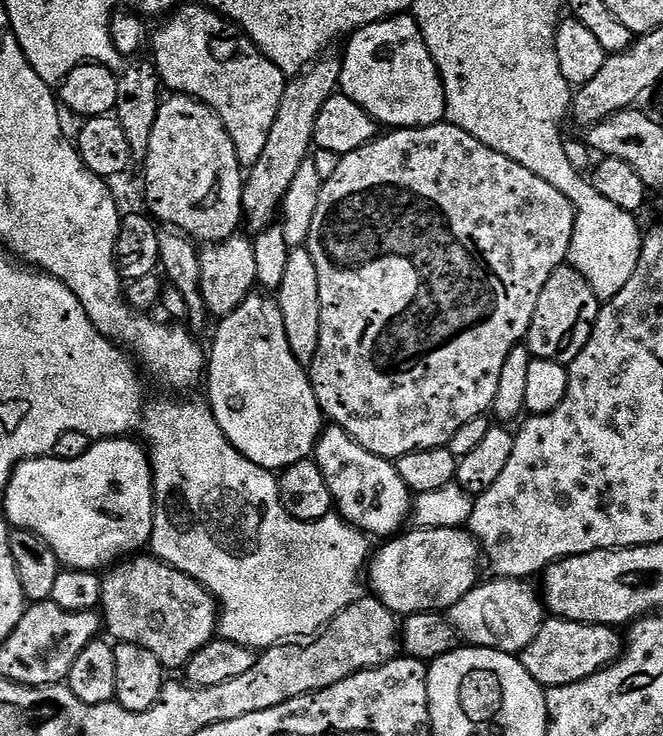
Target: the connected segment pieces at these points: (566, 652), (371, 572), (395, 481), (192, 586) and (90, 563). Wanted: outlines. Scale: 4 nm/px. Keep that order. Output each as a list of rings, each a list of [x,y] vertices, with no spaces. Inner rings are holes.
[[[559,618],[545,619],[542,630],[538,630],[538,638],[530,642],[523,652],[519,653],[520,665],[547,690],[570,686],[579,680],[585,680],[609,668],[622,655],[622,636],[615,627],[606,624],[583,624],[573,620]]]
[[[417,527],[415,531],[381,543],[384,545],[371,557],[366,572],[367,583],[372,583],[371,595],[401,617],[453,608],[481,579],[482,549],[471,532],[463,527]]]
[[[325,427],[316,443],[314,459],[318,470],[322,470],[322,478],[326,478],[326,486],[330,486],[335,511],[346,523],[372,538],[392,538],[410,520],[414,512],[414,493],[402,482],[402,474],[398,474],[395,463],[370,454],[370,450],[361,446],[344,428]]]
[[[140,554],[109,567],[103,581],[99,611],[102,613],[103,627],[109,632],[107,635],[113,641],[150,650],[150,654],[154,654],[154,658],[158,658],[158,662],[162,662],[165,669],[183,669],[190,662],[190,658],[198,654],[217,635],[216,599],[197,580],[168,564],[163,564],[151,554]]]
[[[135,439],[97,440],[86,450],[86,454],[82,454],[82,458],[58,460],[49,454],[34,460],[23,460],[12,472],[2,500],[2,512],[7,516],[9,525],[13,529],[41,536],[64,568],[82,572],[104,570],[149,547],[156,513],[152,461],[148,459],[145,445]]]

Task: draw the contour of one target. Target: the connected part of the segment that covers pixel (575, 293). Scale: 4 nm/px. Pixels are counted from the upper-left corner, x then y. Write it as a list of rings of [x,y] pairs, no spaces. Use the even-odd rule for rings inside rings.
[[[562,266],[550,274],[550,282],[542,286],[538,306],[534,306],[534,318],[526,337],[526,347],[537,360],[549,360],[569,365],[582,354],[594,322],[598,318],[602,302],[594,294],[590,282],[570,266]]]

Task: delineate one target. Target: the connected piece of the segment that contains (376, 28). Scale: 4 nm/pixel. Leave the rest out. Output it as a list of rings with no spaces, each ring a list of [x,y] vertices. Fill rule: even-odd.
[[[401,14],[388,17],[378,23],[368,24],[353,33],[347,43],[346,54],[343,53],[340,75],[340,90],[343,95],[358,102],[379,125],[386,128],[425,128],[428,125],[441,123],[447,115],[445,102],[445,88],[441,81],[439,70],[433,56],[422,38],[421,28],[415,17],[410,14]]]

